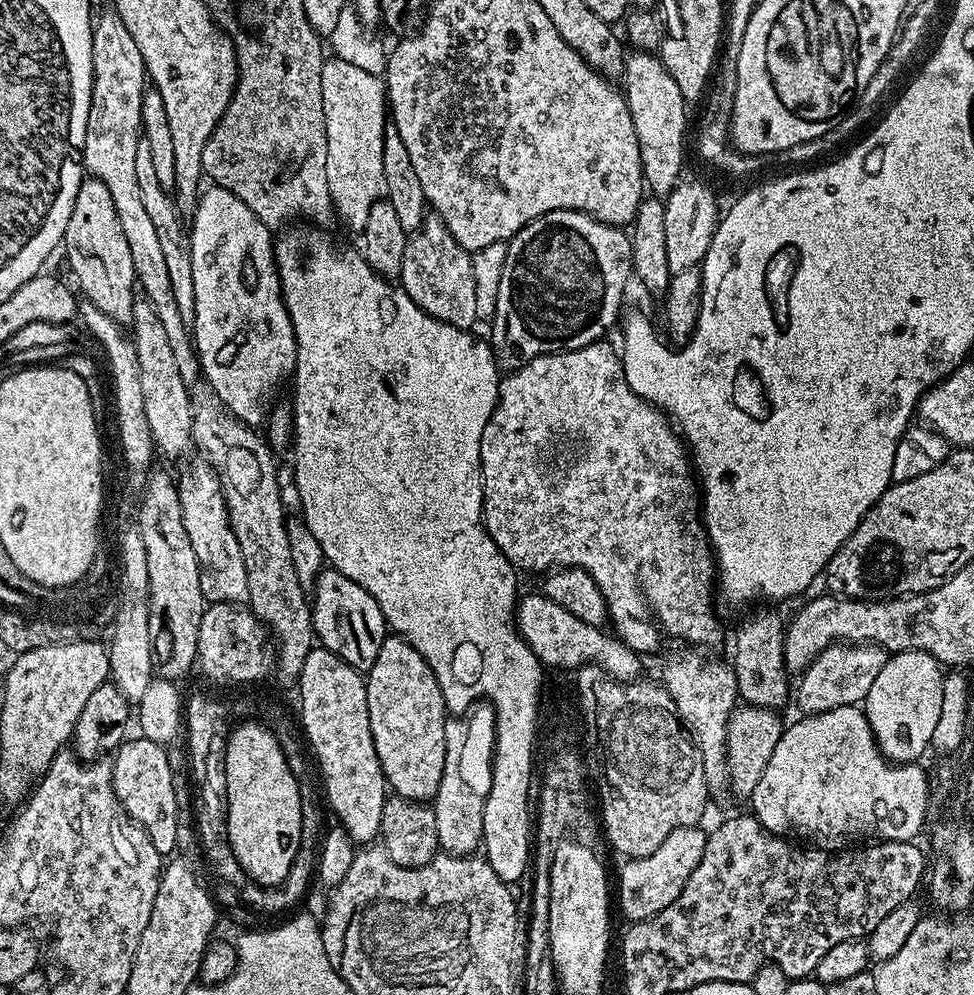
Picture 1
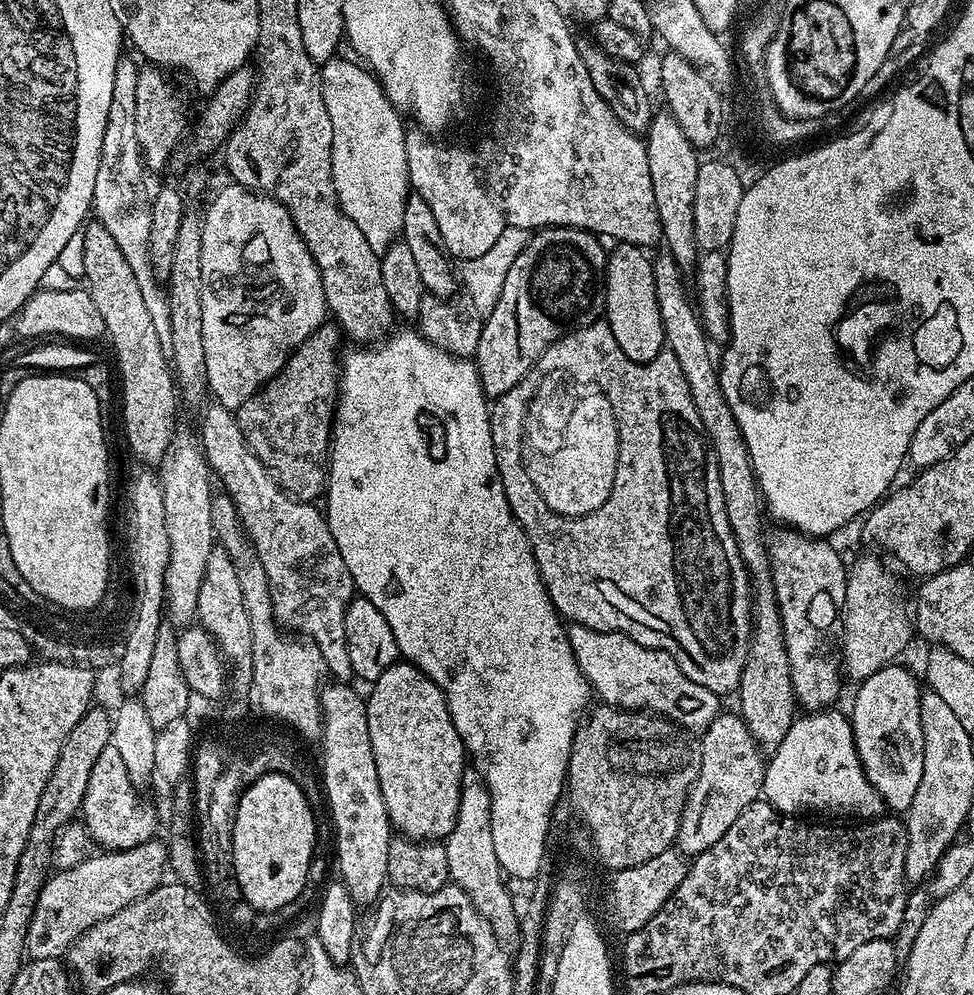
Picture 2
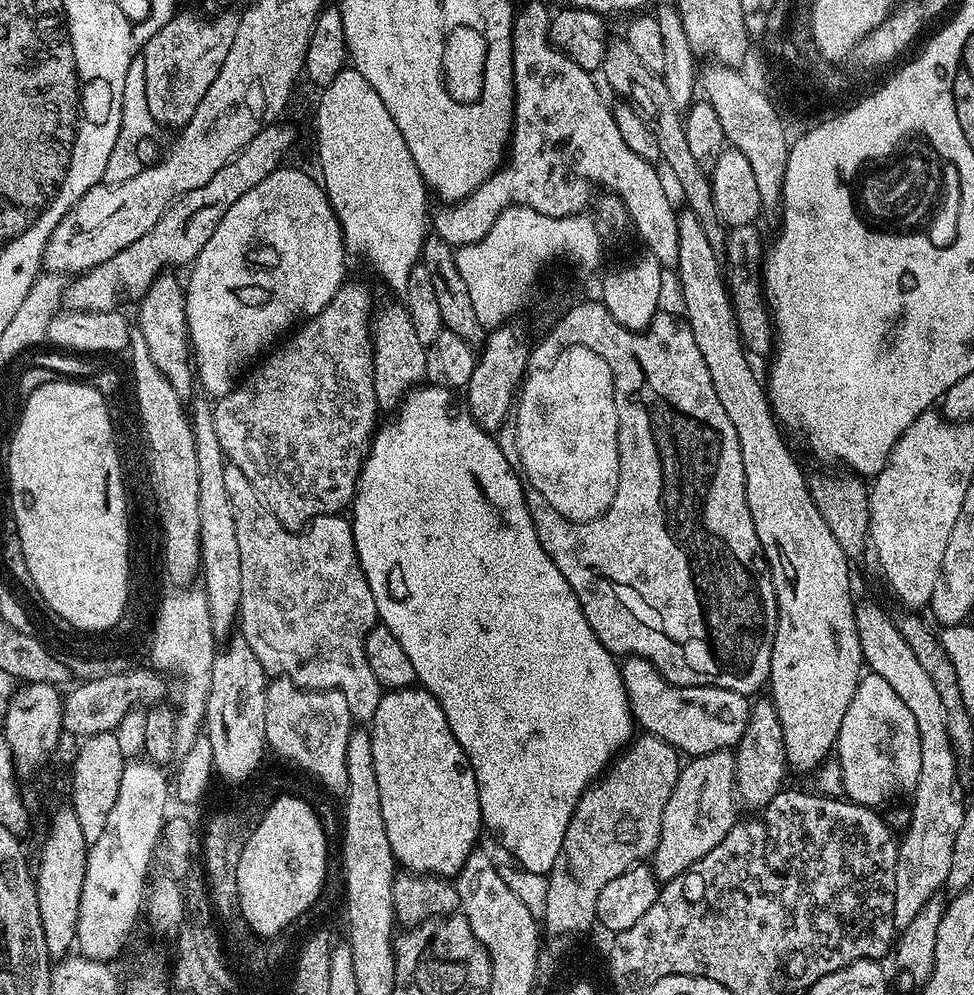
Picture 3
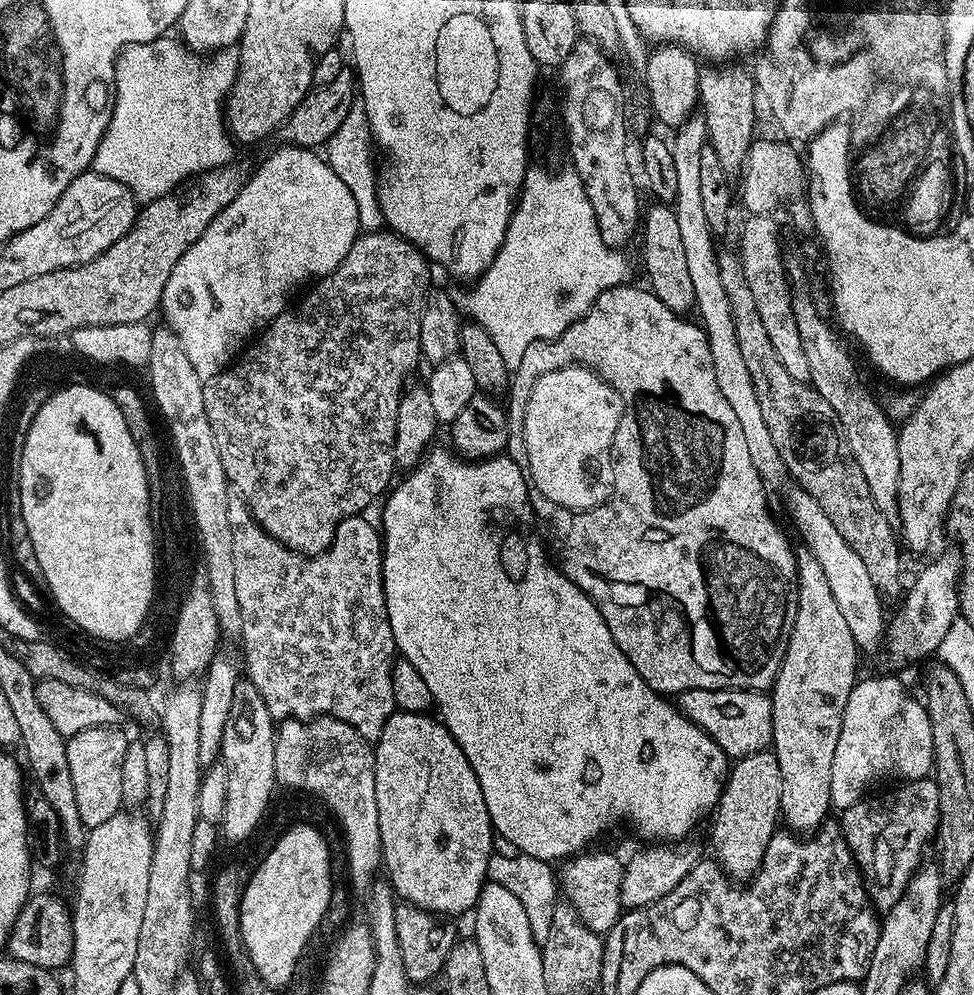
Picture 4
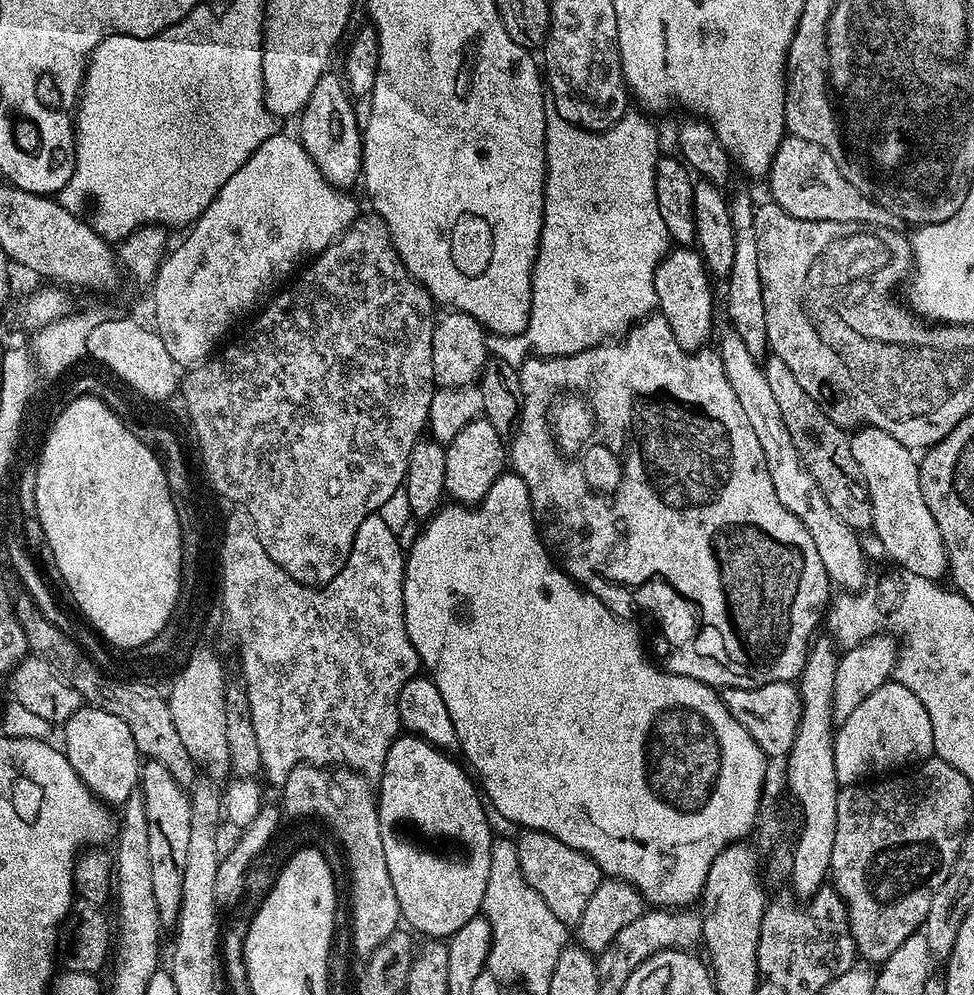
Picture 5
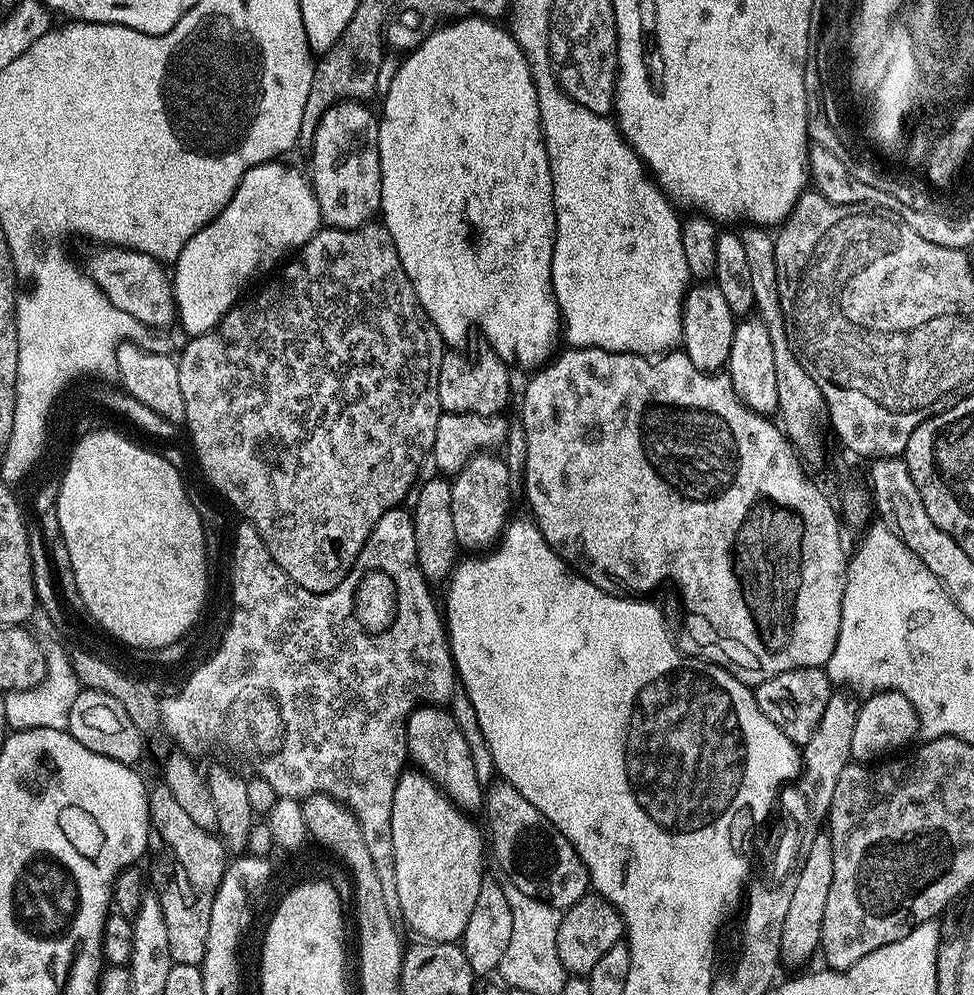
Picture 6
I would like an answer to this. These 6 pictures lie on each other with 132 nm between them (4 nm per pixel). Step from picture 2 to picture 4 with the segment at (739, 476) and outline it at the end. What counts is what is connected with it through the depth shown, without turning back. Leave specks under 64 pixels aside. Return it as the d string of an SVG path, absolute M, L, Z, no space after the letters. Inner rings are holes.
M765 750L742 756L731 765L710 821L712 848L716 851L714 859L733 880L747 882L756 875L766 854L766 846L770 846L770 838L781 823L781 806L782 770L775 751Z

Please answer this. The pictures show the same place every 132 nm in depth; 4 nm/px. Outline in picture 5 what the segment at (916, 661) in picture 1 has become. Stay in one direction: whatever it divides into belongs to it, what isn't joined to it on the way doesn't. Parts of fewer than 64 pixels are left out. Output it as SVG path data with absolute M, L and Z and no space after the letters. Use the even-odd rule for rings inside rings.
M889 682L874 690L866 702L858 702L854 714L835 729L832 742L834 770L841 786L859 784L877 774L919 765L933 755L933 746L934 730L930 730L926 706L922 706L906 686Z

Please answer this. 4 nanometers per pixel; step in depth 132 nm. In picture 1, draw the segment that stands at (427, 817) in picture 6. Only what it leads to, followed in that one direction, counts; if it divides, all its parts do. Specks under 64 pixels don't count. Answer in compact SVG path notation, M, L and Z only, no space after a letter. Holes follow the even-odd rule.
M395 634L385 635L382 650L374 658L374 666L366 674L366 701L369 703L370 730L373 731L374 748L378 762L384 771L387 787L393 793L407 800L428 802L433 799L442 782L442 772L446 766L446 722L450 715L444 706L442 690L430 670L430 666L406 642Z

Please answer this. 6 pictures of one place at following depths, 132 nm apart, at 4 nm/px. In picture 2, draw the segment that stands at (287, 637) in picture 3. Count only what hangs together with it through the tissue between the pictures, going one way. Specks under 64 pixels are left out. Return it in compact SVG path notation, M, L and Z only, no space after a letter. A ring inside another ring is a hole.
M212 402L204 410L204 417L200 420L199 445L211 469L211 475L224 483L223 491L234 502L244 533L248 535L258 554L258 562L262 562L262 567L266 569L266 578L272 591L272 609L277 622L281 628L316 643L318 650L322 650L322 658L328 664L329 673L337 681L347 681L352 676L352 666L346 646L346 610L354 598L356 583L350 570L346 570L342 550L338 550L338 542L330 532L327 515L321 509L319 512L315 503L301 502L280 487L266 465L250 450L233 409Z

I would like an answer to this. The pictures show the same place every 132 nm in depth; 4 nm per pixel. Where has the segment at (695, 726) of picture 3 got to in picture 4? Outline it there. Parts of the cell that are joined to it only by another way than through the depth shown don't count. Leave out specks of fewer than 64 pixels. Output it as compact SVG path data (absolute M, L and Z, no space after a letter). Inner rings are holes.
M695 688L679 693L678 707L703 732L722 746L729 758L749 756L765 751L771 745L774 718L772 697L760 690L743 688Z

